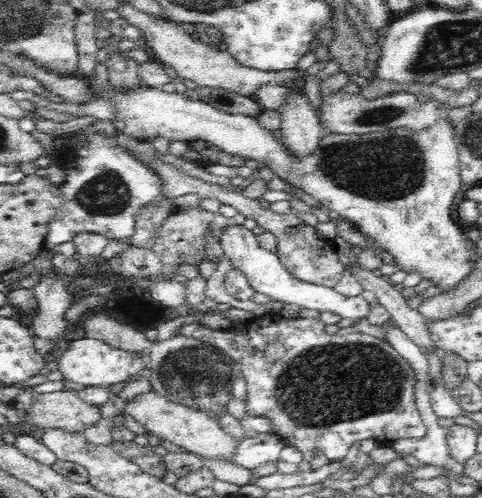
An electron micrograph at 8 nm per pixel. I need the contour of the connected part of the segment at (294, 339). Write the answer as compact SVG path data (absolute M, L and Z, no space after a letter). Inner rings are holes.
M265 313L230 329L210 329L200 324L192 336L227 356L235 368L242 368L248 382L247 414L267 418L271 422L270 432L278 435L284 444L295 446L304 460L310 461L314 450L321 449L330 462L341 461L350 446L367 438L387 446L398 438L422 438L427 426L415 403L417 380L410 361L404 360L386 339L362 333L354 325L341 328L335 334L328 334L325 326L319 317L292 319ZM274 342L282 344L285 352L270 359L266 348Z

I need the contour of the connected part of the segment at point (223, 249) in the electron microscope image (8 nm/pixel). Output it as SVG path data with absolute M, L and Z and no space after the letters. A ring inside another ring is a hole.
M232 226L222 232L222 237L218 250L232 261L234 269L240 269L246 273L247 280L250 280L250 285L256 289L256 292L262 292L275 301L298 304L300 308L310 308L320 313L333 312L345 319L368 317L370 304L362 295L349 297L340 294L335 288L298 281L291 272L288 272L288 269L284 268L277 254L260 247L257 236L246 226Z

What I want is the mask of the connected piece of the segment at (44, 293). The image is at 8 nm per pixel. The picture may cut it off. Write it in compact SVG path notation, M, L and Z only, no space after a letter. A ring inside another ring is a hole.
M44 273L32 289L37 300L38 314L33 318L30 330L38 338L64 338L70 332L64 312L75 303L66 284L56 275Z

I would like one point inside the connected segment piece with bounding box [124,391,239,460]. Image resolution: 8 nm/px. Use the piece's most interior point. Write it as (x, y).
(192, 429)

